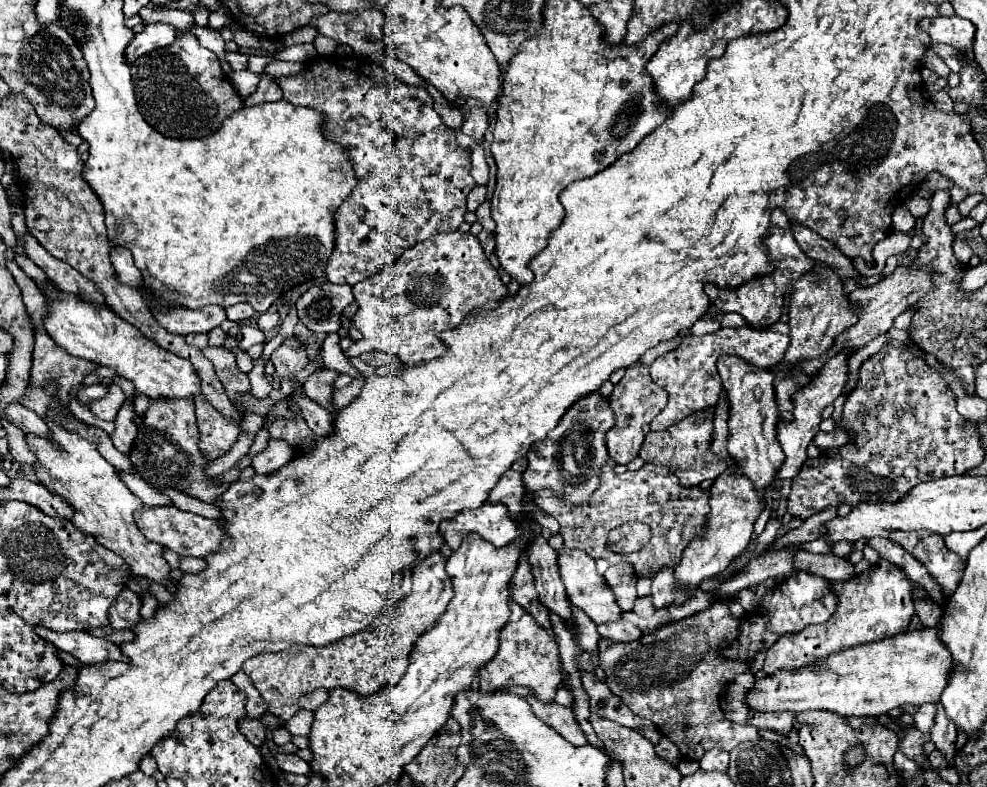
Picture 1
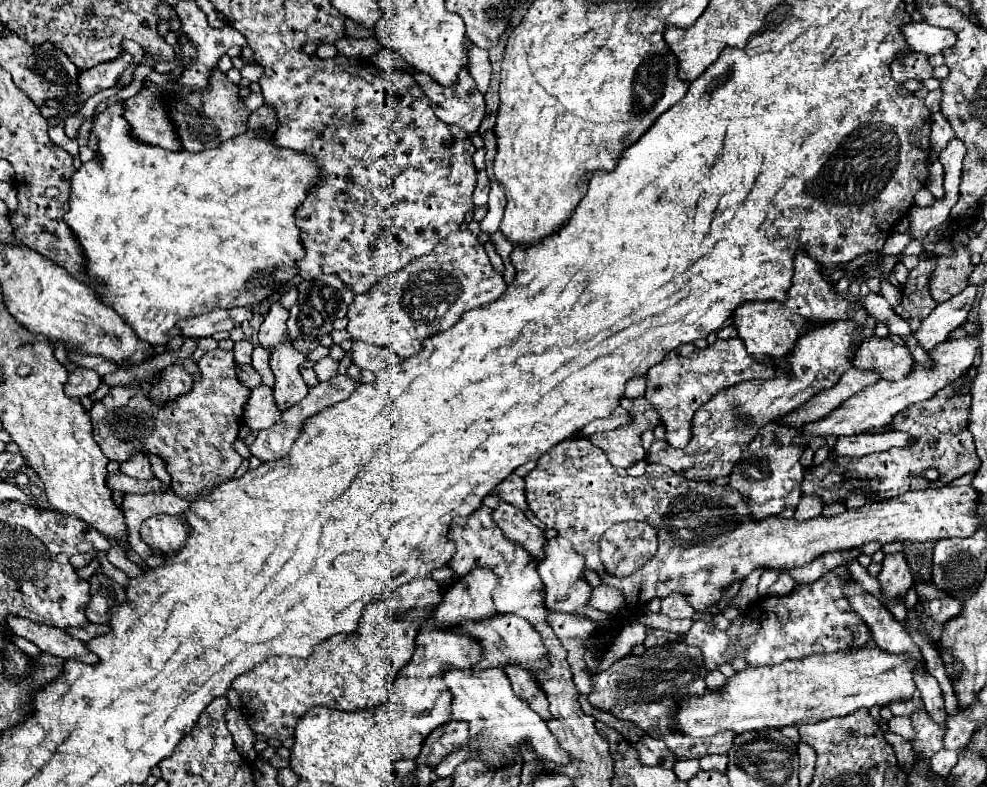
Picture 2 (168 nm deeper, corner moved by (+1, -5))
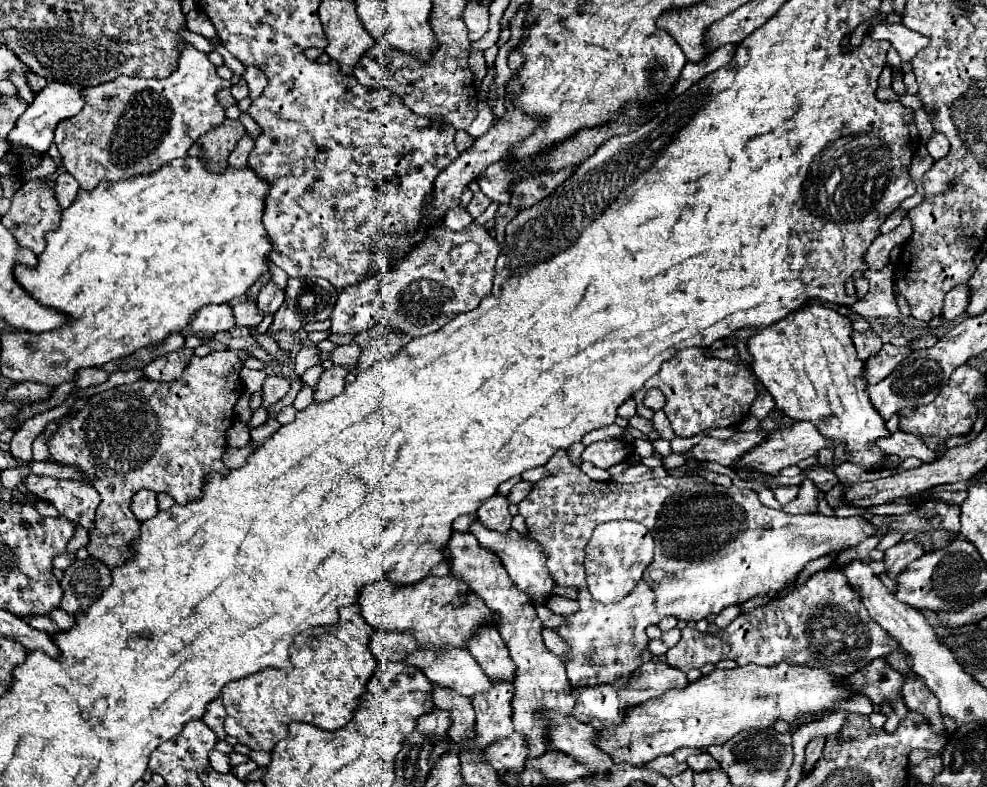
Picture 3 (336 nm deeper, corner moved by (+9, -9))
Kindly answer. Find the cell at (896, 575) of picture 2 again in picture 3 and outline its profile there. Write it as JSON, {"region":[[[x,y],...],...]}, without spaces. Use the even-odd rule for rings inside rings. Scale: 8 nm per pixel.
{"region":[[[903,540],[897,546],[889,548],[885,552],[885,560],[883,560],[885,568],[887,568],[887,576],[897,578],[905,570],[905,566],[909,562],[921,558],[923,554],[925,554],[923,546],[919,542],[915,542],[915,540]]]}

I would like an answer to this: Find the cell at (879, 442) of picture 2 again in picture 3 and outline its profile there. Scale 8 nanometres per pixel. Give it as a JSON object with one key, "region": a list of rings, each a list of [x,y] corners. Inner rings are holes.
{"region":[[[901,430],[887,436],[885,440],[877,440],[877,446],[883,452],[899,456],[901,460],[905,460],[909,456],[915,456],[921,462],[933,462],[933,460],[939,458],[939,454],[935,450],[931,450],[921,438],[917,438],[913,434],[907,434],[907,432],[901,432]]]}

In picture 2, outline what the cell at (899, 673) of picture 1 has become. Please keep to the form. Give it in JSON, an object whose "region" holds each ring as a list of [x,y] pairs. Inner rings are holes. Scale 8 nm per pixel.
{"region":[[[877,646],[869,648],[851,648],[851,650],[837,650],[833,654],[815,654],[799,660],[785,660],[777,666],[761,666],[761,668],[745,668],[743,672],[737,672],[733,678],[727,680],[727,684],[719,692],[707,690],[701,698],[689,698],[679,702],[675,728],[689,734],[707,738],[723,730],[731,732],[745,732],[745,730],[761,730],[761,728],[783,728],[783,726],[801,726],[801,724],[817,724],[821,720],[829,718],[841,718],[847,714],[853,714],[861,708],[873,708],[873,706],[889,706],[893,700],[905,700],[911,698],[917,690],[913,676],[925,676],[927,668],[925,664],[913,660],[909,654],[891,654],[883,652]]]}

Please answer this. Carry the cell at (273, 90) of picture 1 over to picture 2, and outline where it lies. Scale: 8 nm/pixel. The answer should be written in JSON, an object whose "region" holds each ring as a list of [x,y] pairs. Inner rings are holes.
{"region":[[[263,104],[261,108],[257,108],[249,116],[249,128],[261,128],[261,126],[265,126],[269,132],[273,132],[277,128],[277,114],[267,104]]]}

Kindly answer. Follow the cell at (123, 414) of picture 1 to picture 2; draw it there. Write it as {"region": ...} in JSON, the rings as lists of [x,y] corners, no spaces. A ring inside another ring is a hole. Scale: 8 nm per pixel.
{"region":[[[135,452],[129,460],[125,460],[121,464],[121,472],[131,476],[131,478],[139,478],[139,480],[149,480],[153,478],[153,468],[151,468],[151,462],[145,454],[141,452]]]}

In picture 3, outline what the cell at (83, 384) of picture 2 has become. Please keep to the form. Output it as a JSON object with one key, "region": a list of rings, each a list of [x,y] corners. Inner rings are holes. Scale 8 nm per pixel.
{"region":[[[81,368],[81,372],[77,372],[77,380],[75,386],[77,388],[89,388],[89,386],[99,386],[109,378],[107,372],[103,372],[101,368]]]}

